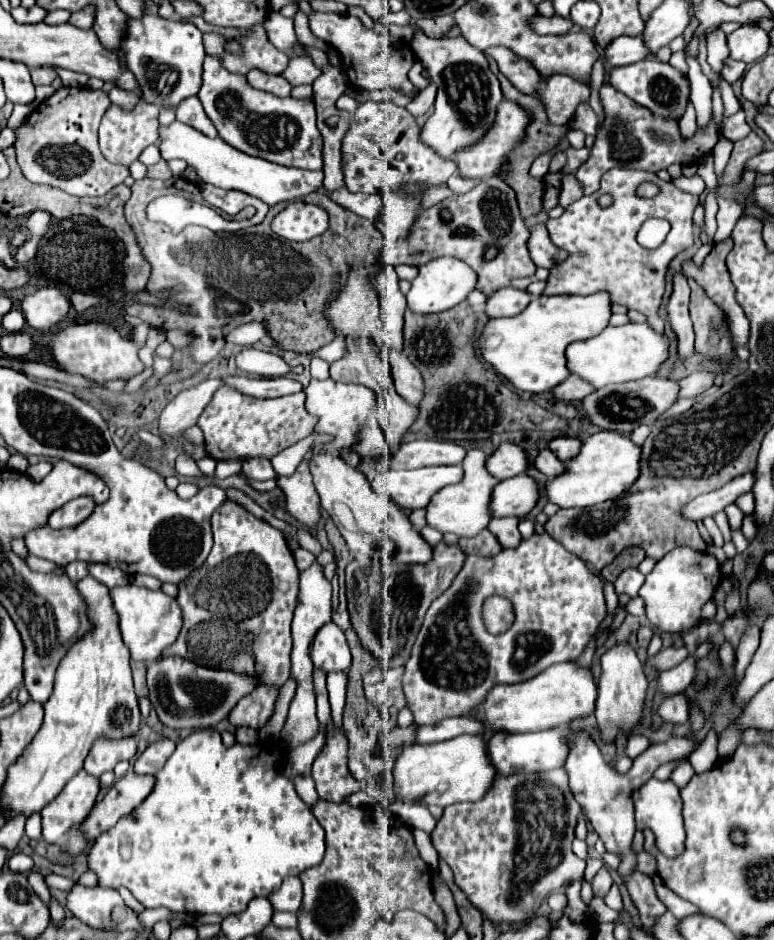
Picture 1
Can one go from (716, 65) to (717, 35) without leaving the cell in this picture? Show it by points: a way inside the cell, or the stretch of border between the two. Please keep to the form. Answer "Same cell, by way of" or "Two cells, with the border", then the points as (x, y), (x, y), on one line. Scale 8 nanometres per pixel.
Same cell, by way of (717, 50)

